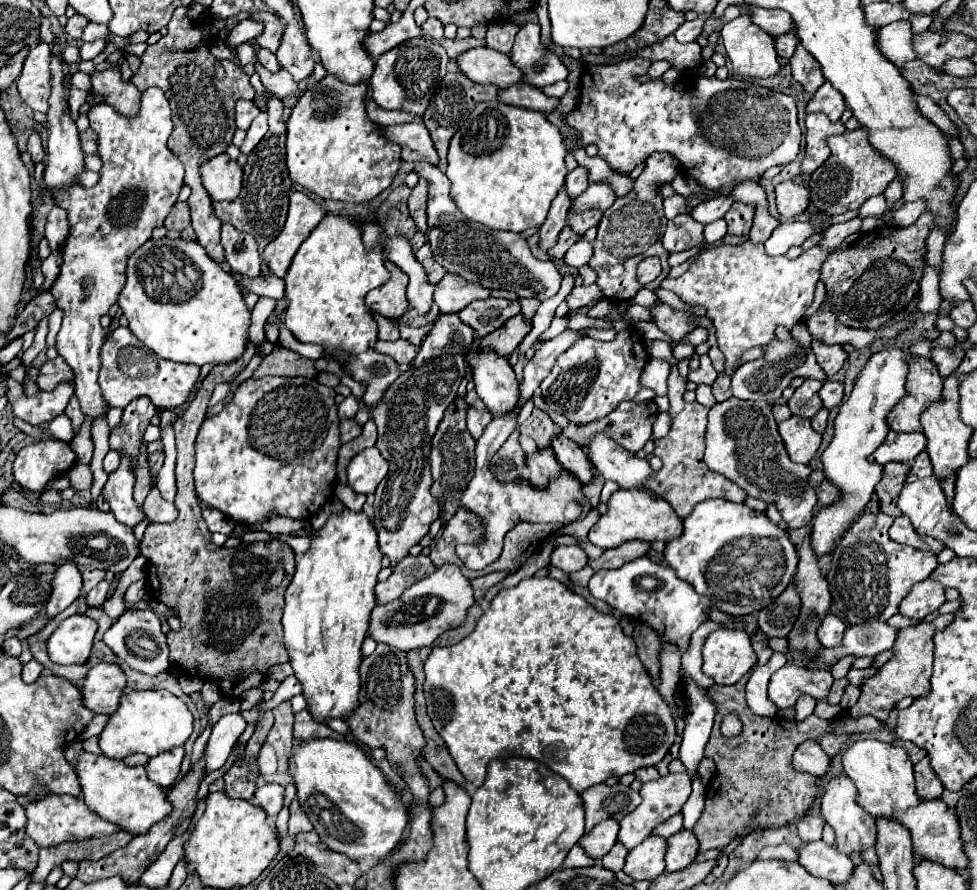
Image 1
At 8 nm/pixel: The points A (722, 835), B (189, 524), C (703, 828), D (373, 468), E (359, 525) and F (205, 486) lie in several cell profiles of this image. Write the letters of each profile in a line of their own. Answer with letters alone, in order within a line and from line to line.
A C
B
D
E
F

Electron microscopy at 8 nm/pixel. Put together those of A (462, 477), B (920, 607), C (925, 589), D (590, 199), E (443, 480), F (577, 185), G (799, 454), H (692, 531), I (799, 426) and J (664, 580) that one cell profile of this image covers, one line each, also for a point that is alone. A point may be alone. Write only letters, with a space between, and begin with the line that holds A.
A E
B C
D
F
G I
H
J

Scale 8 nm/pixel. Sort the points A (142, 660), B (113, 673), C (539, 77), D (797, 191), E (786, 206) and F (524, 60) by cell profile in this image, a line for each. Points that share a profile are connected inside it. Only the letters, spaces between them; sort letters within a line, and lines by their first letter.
A
B
C F
D E

